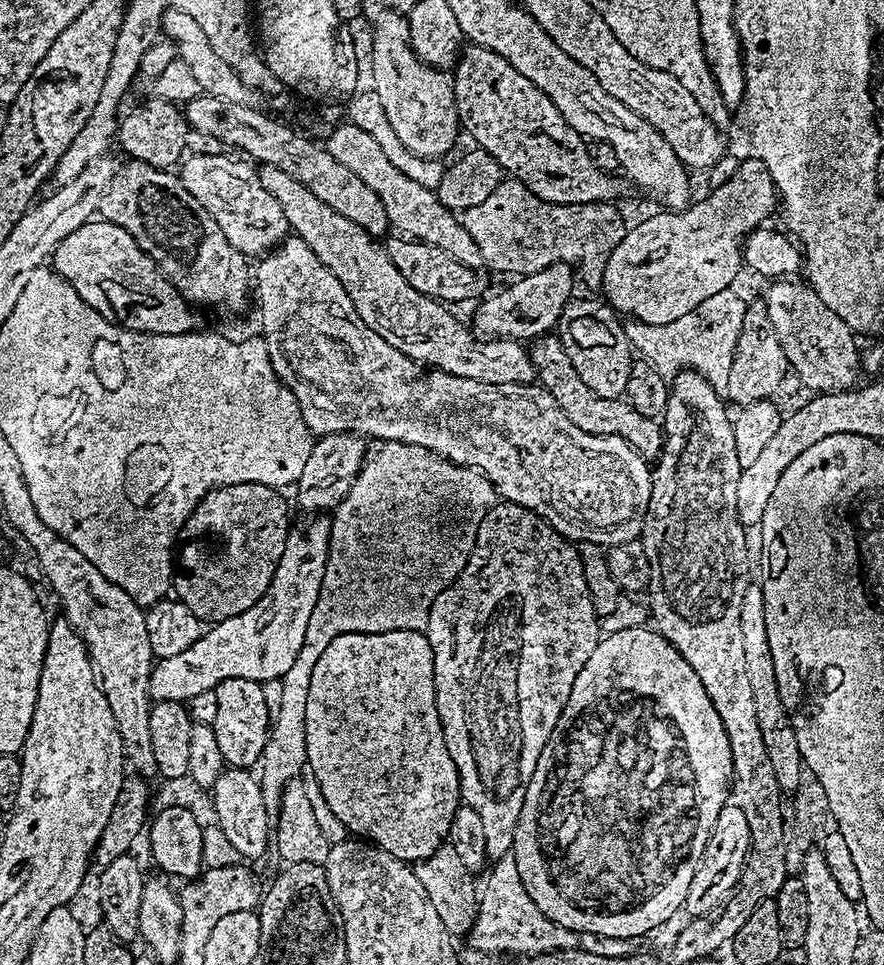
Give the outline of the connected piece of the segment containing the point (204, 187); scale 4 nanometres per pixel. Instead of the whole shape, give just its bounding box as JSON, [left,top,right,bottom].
[178,154,290,257]

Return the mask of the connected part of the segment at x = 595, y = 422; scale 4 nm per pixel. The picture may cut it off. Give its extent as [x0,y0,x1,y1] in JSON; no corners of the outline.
[530,334,664,458]

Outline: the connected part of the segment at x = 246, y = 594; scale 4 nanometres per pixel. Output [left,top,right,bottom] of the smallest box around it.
[178,484,290,622]

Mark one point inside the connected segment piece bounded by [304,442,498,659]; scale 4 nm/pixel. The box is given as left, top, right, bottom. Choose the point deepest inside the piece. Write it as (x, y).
(410, 521)

